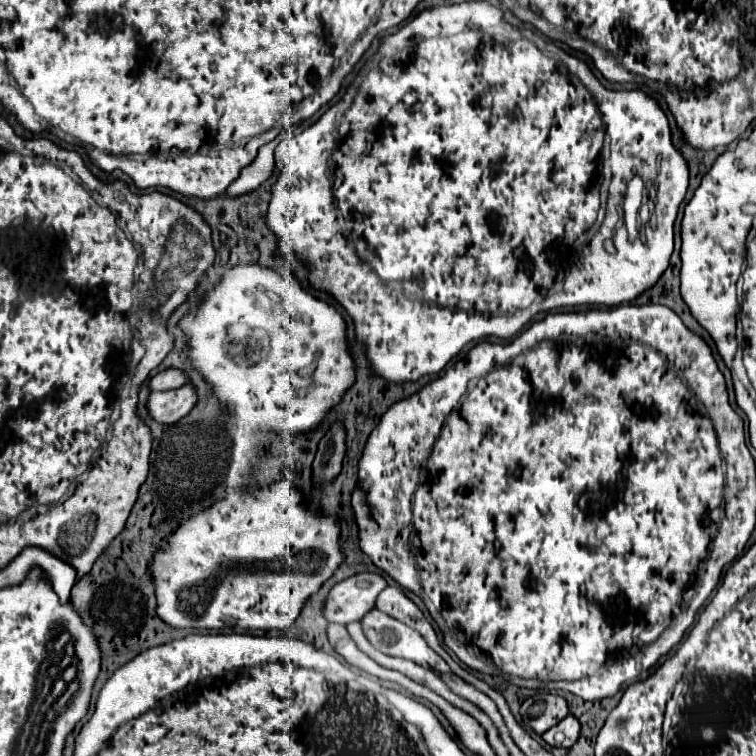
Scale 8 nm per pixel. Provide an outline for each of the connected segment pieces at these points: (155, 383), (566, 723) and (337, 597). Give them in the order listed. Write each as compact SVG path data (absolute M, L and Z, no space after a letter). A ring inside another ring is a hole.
M167 369L157 373L149 381L149 391L171 391L171 389L179 389L181 385L185 385L185 375L177 369Z
M567 715L563 721L559 721L553 729L545 731L541 737L551 747L571 747L579 737L579 721Z
M359 573L341 583L337 583L323 607L323 615L329 623L353 623L359 621L369 609L373 609L377 595L385 589L387 583L381 575Z

